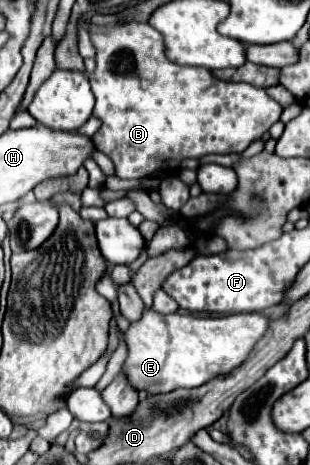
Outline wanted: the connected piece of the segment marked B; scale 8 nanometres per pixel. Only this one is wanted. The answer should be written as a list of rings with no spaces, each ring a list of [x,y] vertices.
[[[127,22],[125,26],[109,26],[109,30],[91,26],[89,34],[97,50],[97,68],[89,76],[91,90],[97,100],[93,116],[103,122],[91,140],[113,160],[115,176],[119,178],[141,180],[155,172],[175,174],[185,158],[201,158],[205,154],[239,154],[251,142],[263,138],[283,112],[281,104],[275,102],[263,88],[215,80],[205,68],[171,62],[165,56],[163,36],[159,36],[149,24]]]

